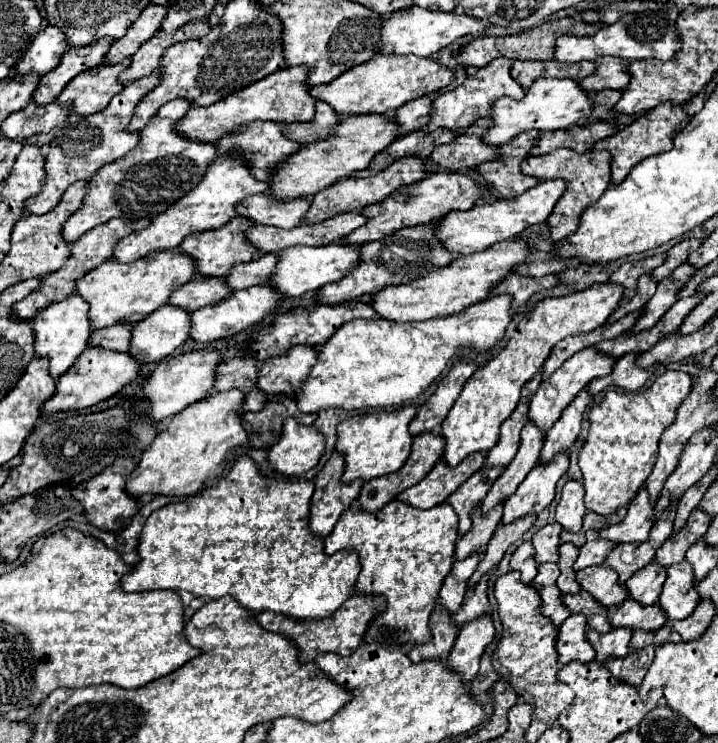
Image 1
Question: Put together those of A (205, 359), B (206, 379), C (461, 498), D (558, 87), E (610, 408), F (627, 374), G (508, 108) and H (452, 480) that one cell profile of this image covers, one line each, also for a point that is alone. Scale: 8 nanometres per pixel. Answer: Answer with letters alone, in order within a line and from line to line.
A B
C
D G
E
F
H

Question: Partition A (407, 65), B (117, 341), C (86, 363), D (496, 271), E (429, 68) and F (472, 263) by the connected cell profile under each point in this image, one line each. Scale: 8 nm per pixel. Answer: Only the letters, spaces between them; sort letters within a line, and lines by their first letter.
A E
B
C
D F

